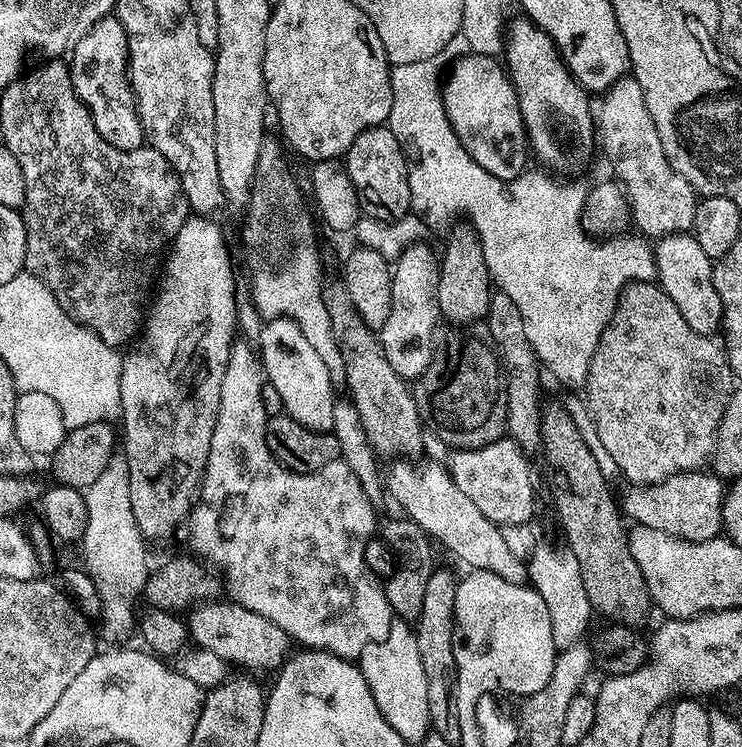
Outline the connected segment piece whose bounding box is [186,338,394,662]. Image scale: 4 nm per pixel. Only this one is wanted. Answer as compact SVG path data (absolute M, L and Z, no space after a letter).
M236 338L229 350L229 362L222 379L221 400L218 402L217 421L214 422L213 438L210 439L210 454L204 467L204 476L200 479L200 491L193 503L192 511L189 512L186 521L188 528L188 544L191 555L207 562L222 577L222 588L227 599L234 604L240 604L246 610L254 610L254 614L262 614L262 618L270 618L297 645L308 650L319 650L329 652L343 660L353 662L359 661L362 650L371 640L381 640L390 634L390 626L394 623L394 613L390 602L384 593L384 585L381 577L376 577L372 573L372 568L368 565L368 539L372 536L372 531L377 531L376 511L372 503L366 498L362 490L359 478L346 466L344 461L339 459L322 466L322 470L313 472L291 472L284 465L278 463L274 454L270 454L270 446L266 446L266 422L269 414L263 408L262 390L266 383L264 366L260 362L260 353L257 345L248 340Z

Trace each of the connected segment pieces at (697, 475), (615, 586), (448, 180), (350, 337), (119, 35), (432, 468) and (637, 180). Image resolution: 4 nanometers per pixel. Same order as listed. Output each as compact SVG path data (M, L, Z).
M711 471L679 472L656 484L632 486L627 490L628 497L622 500L622 512L636 524L650 526L650 530L662 530L674 538L692 542L714 540L721 535L726 484Z
M563 403L543 405L540 413L540 448L548 463L552 504L568 539L566 547L578 562L582 586L599 615L601 612L617 624L636 626L650 609L648 581L630 554L628 532L620 525L622 512L618 500L608 493L604 472L588 444L591 443L581 434L578 426L574 426L574 418L570 418Z
M435 56L422 62L395 65L390 72L392 105L386 126L394 138L398 138L404 157L408 159L411 211L417 212L428 224L447 225L463 217L460 216L463 212L469 216L465 217L471 221L472 229L478 234L492 283L499 291L514 298L522 314L522 326L526 326L526 338L530 338L530 346L537 360L547 371L549 368L553 378L565 384L568 390L583 389L600 335L612 321L624 287L638 280L656 280L653 245L640 234L617 234L607 238L589 236L580 224L582 206L588 196L588 188L580 180L559 184L555 175L544 170L525 170L513 180L499 180L494 174L482 170L482 166L470 158L454 134L450 118L446 118L442 95L442 73L446 64L442 61L440 56Z
M329 279L324 286L326 314L330 314L330 328L334 330L334 338L338 342L338 350L344 363L343 383L348 384L347 395L355 404L362 418L362 426L368 435L368 441L377 453L400 452L396 454L412 454L420 448L422 421L420 411L416 408L413 389L398 374L394 374L394 366L386 362L386 354L380 345L380 337L366 322L362 322L362 314L354 310L354 302L350 302L350 294L346 294L343 279Z
M115 14L104 16L82 35L70 51L70 71L76 95L84 101L98 134L122 150L134 150L145 143L136 100L128 84L128 39L122 22Z
M408 458L397 460L400 461L386 472L386 492L407 519L413 520L437 545L444 544L446 551L469 564L469 569L493 572L498 578L506 578L506 582L525 583L525 561L506 546L506 538L502 538L498 525L490 522L490 518L458 490L443 463L411 464Z
M625 74L621 76L619 80L614 81L609 86L609 88L607 88L607 90L605 90L604 93L602 93L602 95L599 97L599 100L600 100L600 108L598 104L598 111L595 113L595 116L594 116L594 124L595 124L595 127L598 129L598 144L599 144L599 147L600 147L600 144L602 147L604 147L604 152L606 155L608 155L608 160L610 163L612 163L613 170L616 171L616 173L614 173L615 179L618 181L620 187L624 189L624 193L627 194L628 196L628 205L632 207L632 224L635 225L635 227L637 226L640 227L641 229L640 228L637 228L637 229L639 229L639 231L643 233L645 237L648 237L648 238L672 236L676 232L688 232L689 229L691 229L692 227L692 223L694 222L694 214L696 213L696 206L698 203L698 193L696 189L690 186L690 182L686 182L686 178L682 178L681 176L678 175L678 173L674 170L674 166L670 166L670 162L666 158L666 150L662 150L662 138L658 138L658 126L654 126L654 118L650 118L650 110L646 110L646 98L642 98L642 86L638 86L638 82L632 77L632 75Z

